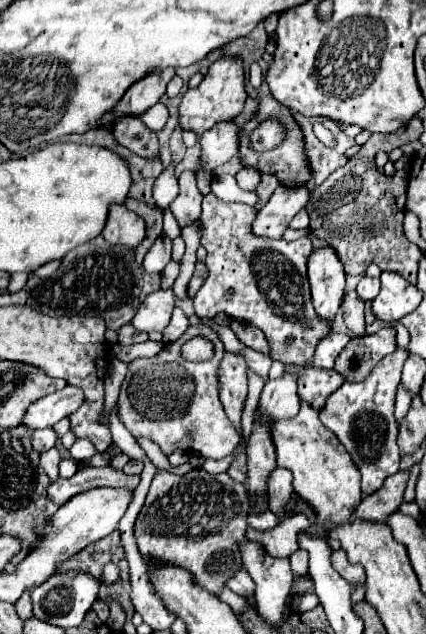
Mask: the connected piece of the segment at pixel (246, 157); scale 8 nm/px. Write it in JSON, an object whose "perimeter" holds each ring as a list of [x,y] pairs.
{"perimeter":[[[282,106],[274,110],[274,114],[280,114],[282,122],[286,122],[286,128],[290,130],[286,142],[282,146],[278,146],[278,150],[270,152],[270,154],[254,154],[250,148],[248,148],[248,138],[238,138],[238,160],[242,166],[248,166],[248,168],[256,168],[260,174],[274,174],[282,186],[286,188],[298,188],[298,186],[308,186],[312,188],[314,182],[312,182],[312,170],[310,170],[310,164],[308,164],[308,156],[306,156],[306,150],[304,150],[304,134],[300,130],[300,126],[296,124],[290,108]]]}

